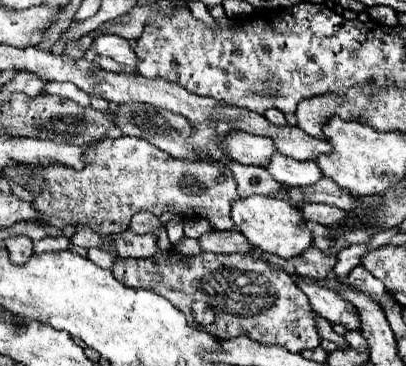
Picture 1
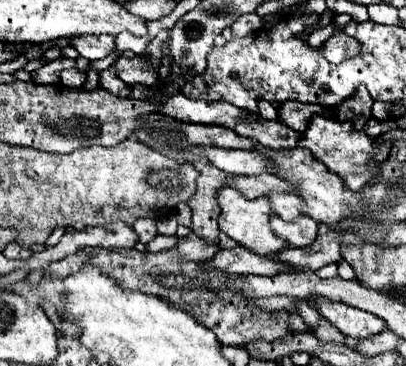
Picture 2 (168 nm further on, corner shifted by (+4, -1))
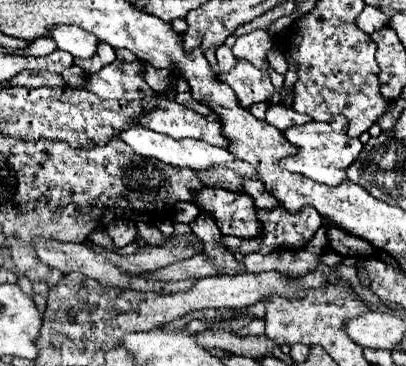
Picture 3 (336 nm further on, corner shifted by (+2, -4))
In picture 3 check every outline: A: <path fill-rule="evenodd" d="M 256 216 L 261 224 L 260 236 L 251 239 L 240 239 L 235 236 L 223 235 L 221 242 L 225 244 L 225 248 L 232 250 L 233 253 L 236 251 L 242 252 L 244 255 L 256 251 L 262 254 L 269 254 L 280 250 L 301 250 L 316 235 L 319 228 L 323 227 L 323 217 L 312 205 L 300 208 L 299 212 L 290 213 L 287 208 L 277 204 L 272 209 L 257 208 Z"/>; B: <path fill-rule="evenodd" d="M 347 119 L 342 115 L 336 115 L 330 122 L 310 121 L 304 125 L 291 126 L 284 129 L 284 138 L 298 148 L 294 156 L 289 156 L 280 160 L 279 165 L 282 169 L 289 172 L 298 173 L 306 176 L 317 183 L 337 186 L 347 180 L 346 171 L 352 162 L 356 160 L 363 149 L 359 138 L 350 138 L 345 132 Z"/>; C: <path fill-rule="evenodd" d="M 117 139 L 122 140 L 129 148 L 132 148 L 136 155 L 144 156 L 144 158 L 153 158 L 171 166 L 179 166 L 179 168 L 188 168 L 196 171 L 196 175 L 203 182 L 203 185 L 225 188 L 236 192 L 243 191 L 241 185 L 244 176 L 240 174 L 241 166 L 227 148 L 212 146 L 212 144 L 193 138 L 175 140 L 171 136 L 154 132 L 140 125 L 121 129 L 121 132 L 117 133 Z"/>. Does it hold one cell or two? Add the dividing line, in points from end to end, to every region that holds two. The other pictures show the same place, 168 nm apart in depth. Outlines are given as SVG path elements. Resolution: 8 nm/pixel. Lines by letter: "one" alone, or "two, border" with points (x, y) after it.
A: one
B: one
C: two, border (235, 160), (212, 164), (209, 167), (196, 171)

